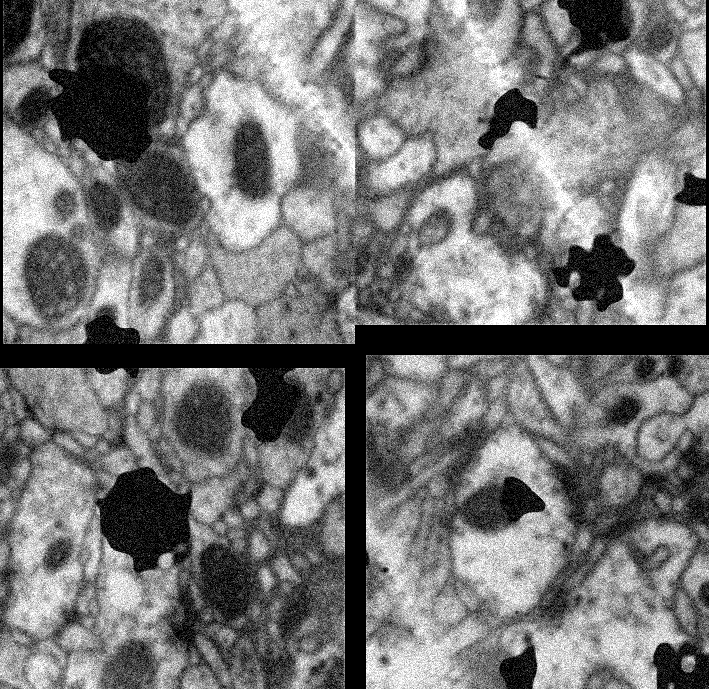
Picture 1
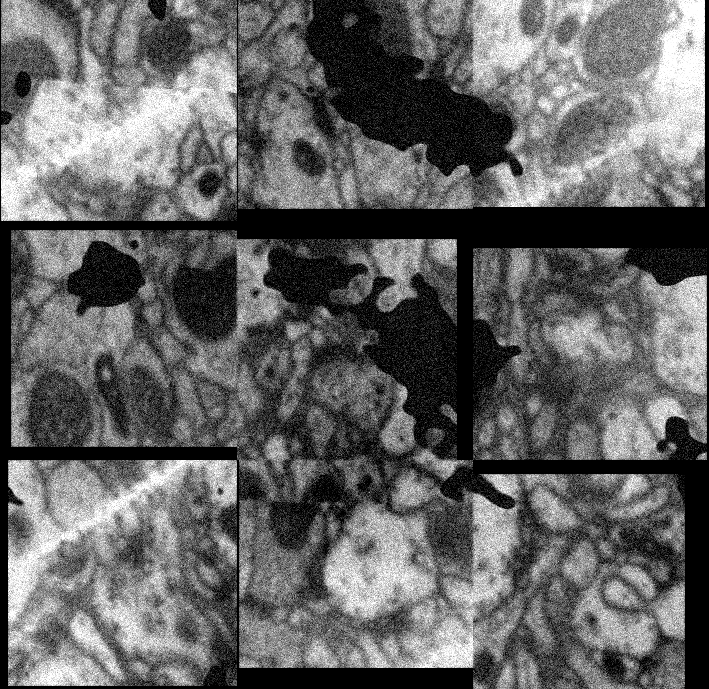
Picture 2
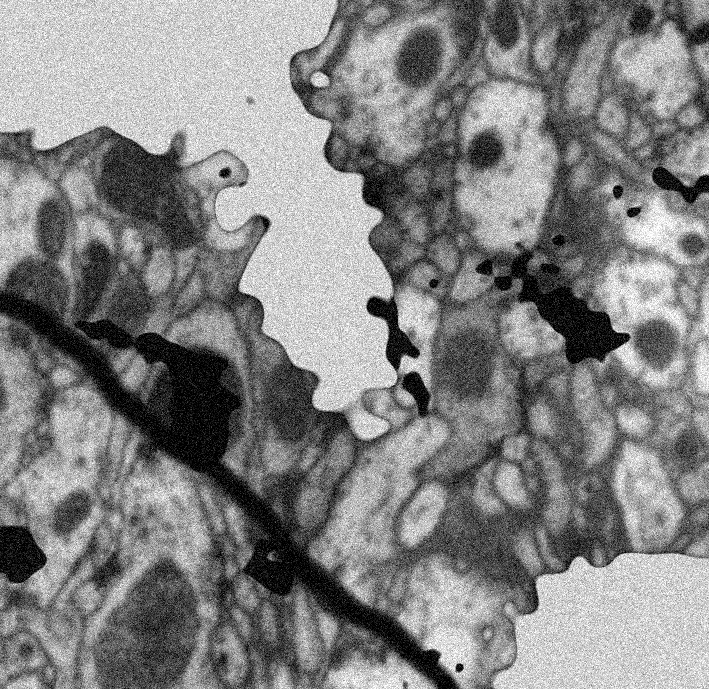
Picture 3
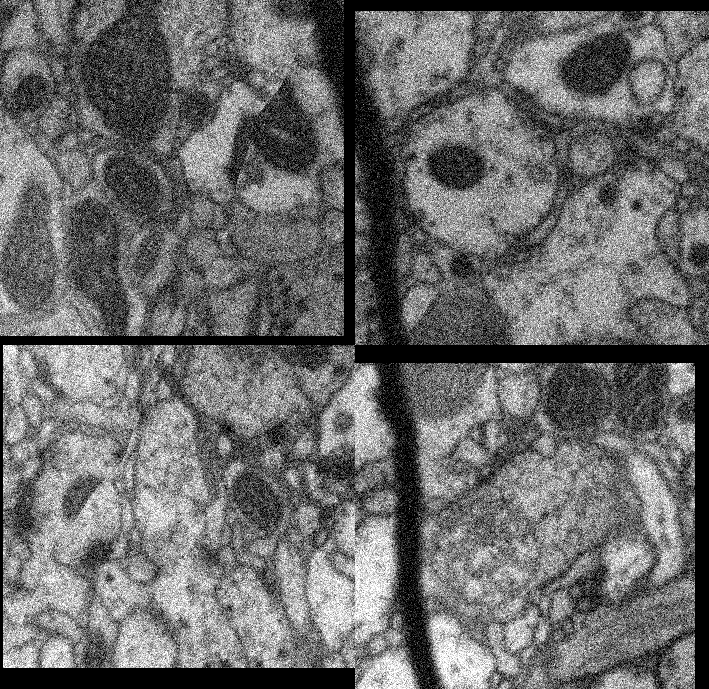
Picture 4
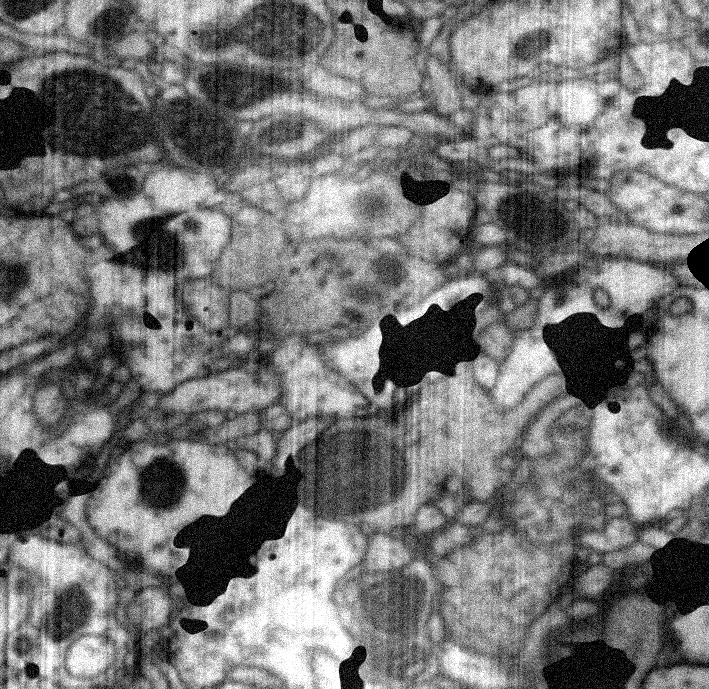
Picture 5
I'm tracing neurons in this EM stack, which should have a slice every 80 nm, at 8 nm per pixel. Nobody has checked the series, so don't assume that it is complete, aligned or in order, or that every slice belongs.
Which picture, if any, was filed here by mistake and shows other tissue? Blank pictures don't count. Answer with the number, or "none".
none

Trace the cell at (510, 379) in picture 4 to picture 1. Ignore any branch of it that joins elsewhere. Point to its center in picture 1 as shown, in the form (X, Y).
(558, 13)

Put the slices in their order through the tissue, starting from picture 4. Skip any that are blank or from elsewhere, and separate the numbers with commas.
4, 5, 1, 2, 3

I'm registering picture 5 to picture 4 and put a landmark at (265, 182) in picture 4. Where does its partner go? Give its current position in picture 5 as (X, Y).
(202, 236)

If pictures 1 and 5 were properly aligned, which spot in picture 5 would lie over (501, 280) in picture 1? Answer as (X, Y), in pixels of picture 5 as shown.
(629, 487)

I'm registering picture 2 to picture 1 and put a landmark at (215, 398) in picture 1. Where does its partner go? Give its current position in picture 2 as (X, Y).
(222, 312)

